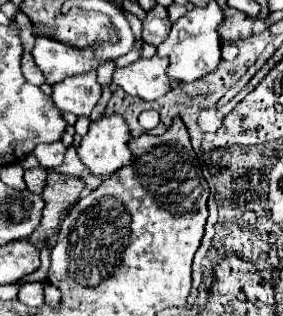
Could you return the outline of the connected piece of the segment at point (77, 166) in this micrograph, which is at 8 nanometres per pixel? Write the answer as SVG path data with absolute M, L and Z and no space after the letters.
M70 145L70 147L66 149L64 163L62 163L56 171L58 171L58 173L64 173L64 175L74 175L74 177L80 177L84 169L86 169L86 167L82 165L82 161L80 161L80 157L78 157L78 149L76 149L74 145Z

